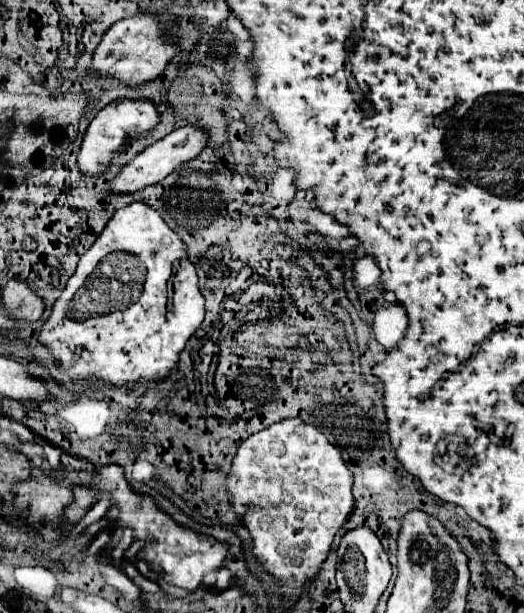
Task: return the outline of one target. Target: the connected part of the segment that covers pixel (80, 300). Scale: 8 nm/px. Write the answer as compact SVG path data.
M134 201L122 209L118 209L114 213L114 217L106 223L104 231L98 235L96 243L80 257L80 263L76 267L76 273L68 279L68 285L64 289L64 293L58 297L58 301L54 303L52 307L52 315L50 319L46 321L46 325L42 327L38 339L48 345L52 349L52 355L56 359L56 363L62 365L62 369L68 373L68 377L72 381L78 381L78 379L104 379L112 385L124 385L124 383L132 383L132 381L138 381L138 377L144 377L144 379L162 379L168 375L170 369L176 367L176 361L178 361L178 355L180 351L184 349L186 341L190 339L190 335L194 335L194 331L200 327L204 319L204 295L198 287L198 275L196 275L196 267L194 263L188 259L188 251L186 251L186 245L184 241L168 227L168 223L160 217L160 213L150 207L146 201Z

